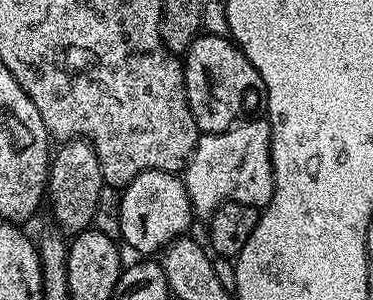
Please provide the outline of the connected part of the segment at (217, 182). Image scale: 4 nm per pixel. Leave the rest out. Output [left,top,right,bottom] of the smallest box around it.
[183,117,273,220]

